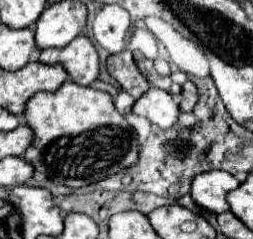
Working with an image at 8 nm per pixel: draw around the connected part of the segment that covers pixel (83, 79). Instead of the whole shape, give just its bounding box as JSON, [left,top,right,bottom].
[38,35,100,85]

